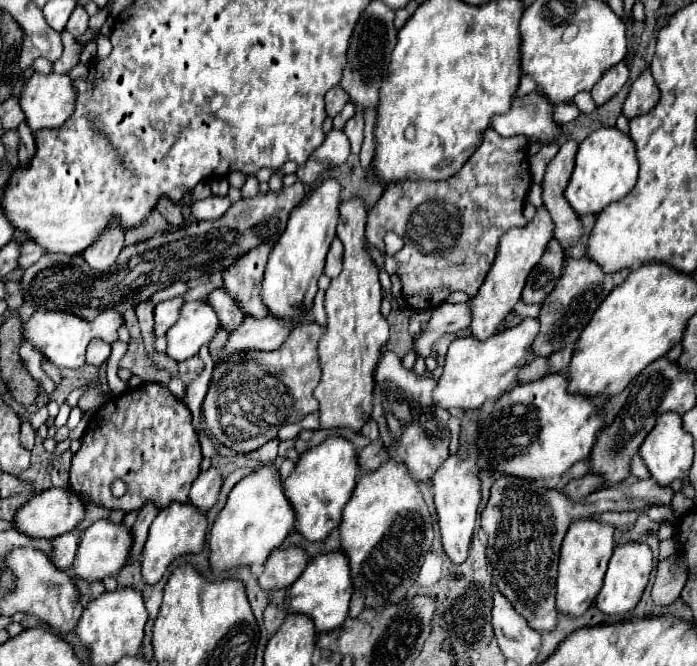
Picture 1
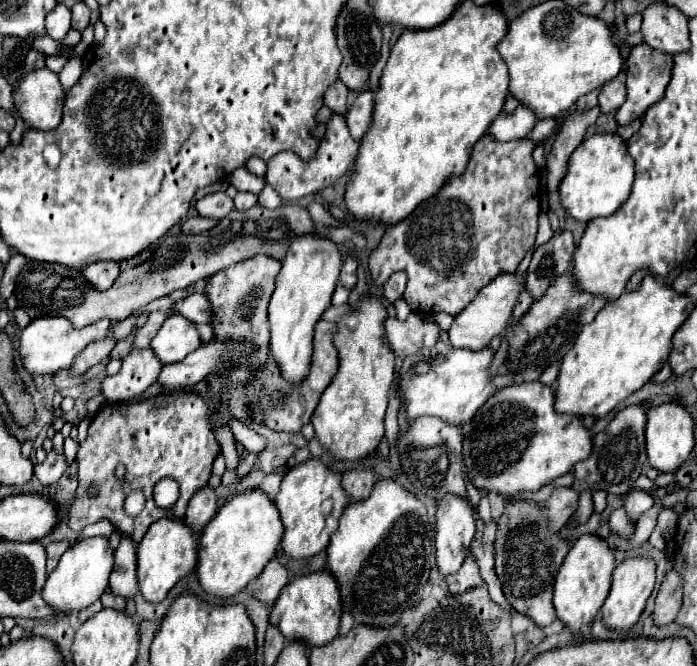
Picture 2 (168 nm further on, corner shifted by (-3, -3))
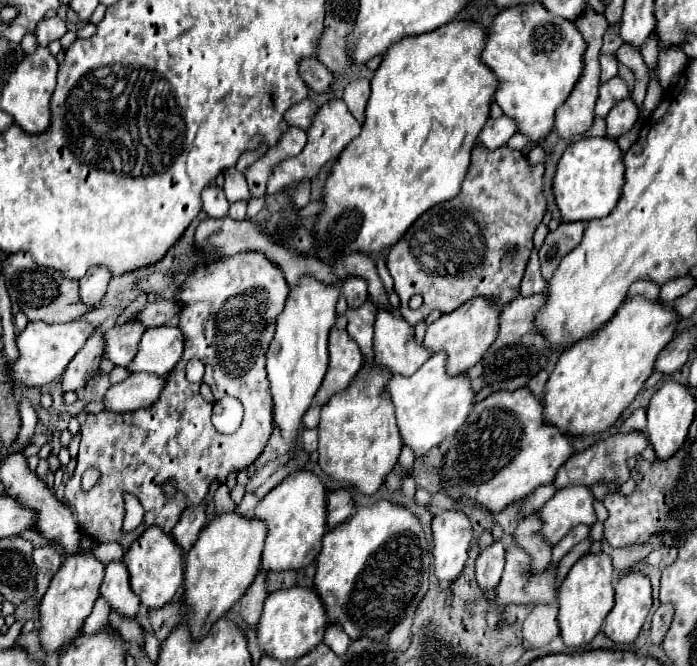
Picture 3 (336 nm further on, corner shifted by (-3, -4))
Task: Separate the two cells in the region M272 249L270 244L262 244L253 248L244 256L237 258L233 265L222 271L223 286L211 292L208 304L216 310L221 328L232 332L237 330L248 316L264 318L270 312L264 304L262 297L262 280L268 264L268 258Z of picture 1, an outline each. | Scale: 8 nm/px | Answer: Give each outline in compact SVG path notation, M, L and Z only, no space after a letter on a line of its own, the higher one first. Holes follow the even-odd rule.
M270 244L255 247L222 271L222 287L236 298L248 316L264 318L270 313L262 297L262 280L271 249Z
M223 287L213 290L206 302L216 310L221 328L228 330L228 332L237 330L248 317L236 298L228 294Z

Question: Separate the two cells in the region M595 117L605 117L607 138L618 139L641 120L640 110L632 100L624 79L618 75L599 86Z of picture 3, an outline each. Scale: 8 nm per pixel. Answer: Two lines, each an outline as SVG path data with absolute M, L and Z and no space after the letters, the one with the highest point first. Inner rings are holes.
M618 75L599 86L598 99L595 105L595 117L606 117L612 107L631 97L630 90L626 86L624 79Z
M632 97L620 100L605 117L607 124L607 138L618 139L625 132L630 131L637 121L641 120L640 110Z

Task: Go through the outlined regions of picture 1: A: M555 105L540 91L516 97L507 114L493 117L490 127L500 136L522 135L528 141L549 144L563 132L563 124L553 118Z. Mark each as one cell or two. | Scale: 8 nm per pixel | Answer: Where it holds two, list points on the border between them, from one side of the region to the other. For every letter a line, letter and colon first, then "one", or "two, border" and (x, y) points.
A: one

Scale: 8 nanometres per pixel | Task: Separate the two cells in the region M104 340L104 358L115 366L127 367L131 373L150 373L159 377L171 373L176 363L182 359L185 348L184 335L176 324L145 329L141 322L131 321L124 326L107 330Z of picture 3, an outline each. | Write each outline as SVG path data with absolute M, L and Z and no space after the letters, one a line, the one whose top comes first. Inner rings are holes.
M137 321L110 328L104 333L104 358L115 366L127 367L137 354L144 332L145 326Z
M176 324L147 328L137 354L127 368L131 373L150 373L163 377L180 362L184 348L184 335Z

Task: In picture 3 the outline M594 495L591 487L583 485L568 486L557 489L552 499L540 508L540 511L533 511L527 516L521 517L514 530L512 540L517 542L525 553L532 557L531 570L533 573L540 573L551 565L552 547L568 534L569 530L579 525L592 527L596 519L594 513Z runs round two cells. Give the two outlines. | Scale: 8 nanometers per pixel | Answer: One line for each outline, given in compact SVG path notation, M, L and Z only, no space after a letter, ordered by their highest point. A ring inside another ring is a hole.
M574 485L557 489L554 497L538 511L542 535L551 545L555 545L576 526L592 527L597 521L594 500L589 486Z
M538 511L521 517L512 540L517 542L517 545L529 554L529 557L532 557L531 570L533 573L540 573L551 565L553 545L542 535L542 524Z

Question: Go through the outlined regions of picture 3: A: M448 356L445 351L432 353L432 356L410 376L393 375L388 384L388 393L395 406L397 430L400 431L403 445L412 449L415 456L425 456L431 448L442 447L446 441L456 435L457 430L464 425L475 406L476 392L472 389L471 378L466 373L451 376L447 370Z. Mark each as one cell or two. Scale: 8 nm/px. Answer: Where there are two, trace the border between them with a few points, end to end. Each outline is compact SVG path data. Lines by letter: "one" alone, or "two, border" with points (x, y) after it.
A: one

